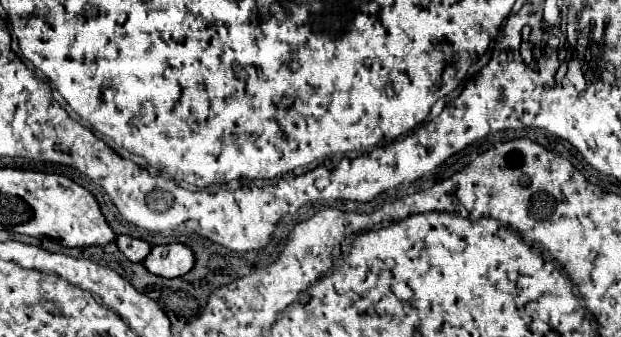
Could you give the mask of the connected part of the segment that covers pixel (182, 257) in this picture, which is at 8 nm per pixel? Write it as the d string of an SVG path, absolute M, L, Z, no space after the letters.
M183 243L157 245L151 249L151 255L147 255L143 265L159 277L181 277L193 269L195 255L193 249Z

